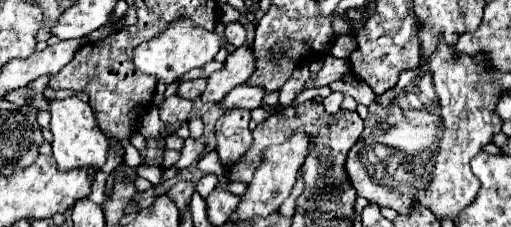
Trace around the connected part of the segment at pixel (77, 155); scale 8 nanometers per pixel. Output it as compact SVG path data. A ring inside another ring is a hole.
M64 98L64 100L50 100L50 114L52 114L50 130L54 134L52 150L58 168L64 172L74 168L88 168L90 182L94 182L96 174L108 160L108 148L110 148L108 138L98 128L94 110L90 108L88 102L82 102L80 98Z

